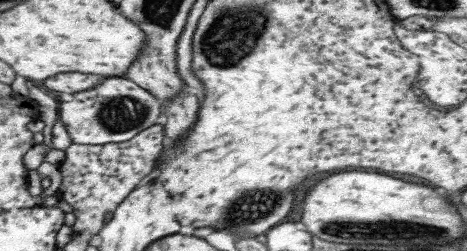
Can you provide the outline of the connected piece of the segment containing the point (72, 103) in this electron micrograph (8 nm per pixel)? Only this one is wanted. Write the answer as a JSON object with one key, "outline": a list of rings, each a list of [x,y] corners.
{"outline":[[[109,76],[93,88],[73,93],[71,100],[59,101],[57,118],[63,123],[71,144],[105,144],[125,142],[135,134],[153,126],[161,110],[161,102],[124,76]]]}

